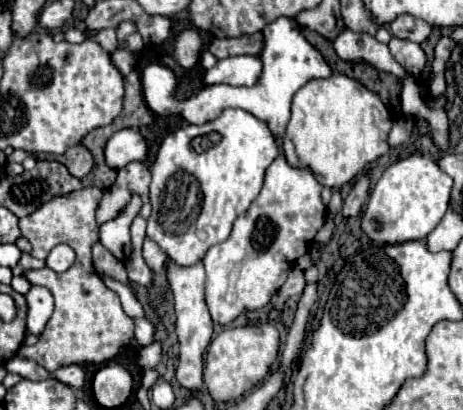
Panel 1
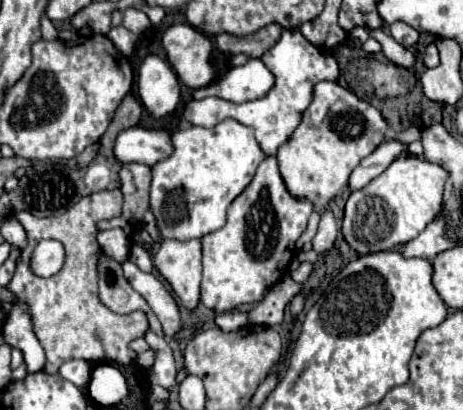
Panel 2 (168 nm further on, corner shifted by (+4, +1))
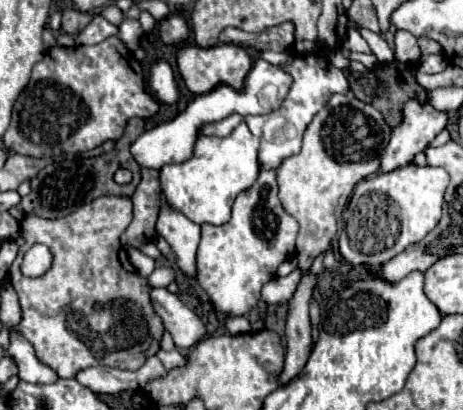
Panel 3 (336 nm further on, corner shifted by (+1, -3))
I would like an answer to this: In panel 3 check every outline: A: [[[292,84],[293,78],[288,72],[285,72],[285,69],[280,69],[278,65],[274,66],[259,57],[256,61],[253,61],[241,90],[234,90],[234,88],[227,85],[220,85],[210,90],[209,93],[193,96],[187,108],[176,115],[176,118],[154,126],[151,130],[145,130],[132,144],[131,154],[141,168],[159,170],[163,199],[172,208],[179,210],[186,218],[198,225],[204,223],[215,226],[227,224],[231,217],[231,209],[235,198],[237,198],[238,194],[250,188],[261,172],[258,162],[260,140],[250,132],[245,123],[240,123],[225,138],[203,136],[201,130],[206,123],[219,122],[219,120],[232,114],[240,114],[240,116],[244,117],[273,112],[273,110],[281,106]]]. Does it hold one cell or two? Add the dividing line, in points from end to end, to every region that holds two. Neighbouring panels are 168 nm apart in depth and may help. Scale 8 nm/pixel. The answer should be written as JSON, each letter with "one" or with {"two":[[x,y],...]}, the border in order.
{"A":{"two":[[200,134],[194,142],[193,152],[187,159],[181,162],[168,163],[158,169]]}}

